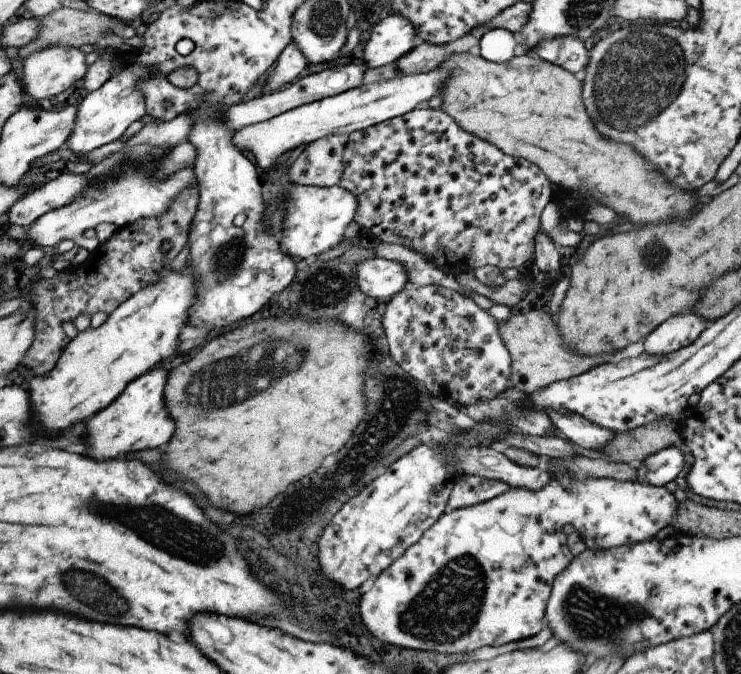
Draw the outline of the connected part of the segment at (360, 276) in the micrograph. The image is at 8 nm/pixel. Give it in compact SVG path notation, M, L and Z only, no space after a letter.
M374 257L354 264L355 282L366 296L388 301L408 284L407 270L397 262Z

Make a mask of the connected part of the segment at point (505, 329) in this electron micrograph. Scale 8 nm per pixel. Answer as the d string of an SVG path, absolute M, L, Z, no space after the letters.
M536 309L522 314L514 314L508 320L499 322L500 338L511 356L509 384L530 396L556 381L563 381L596 367L594 357L572 353L563 340L550 313Z

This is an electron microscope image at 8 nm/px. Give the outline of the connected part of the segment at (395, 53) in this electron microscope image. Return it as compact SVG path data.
M390 14L374 27L360 62L370 69L392 64L416 46L416 37L416 29L409 20Z

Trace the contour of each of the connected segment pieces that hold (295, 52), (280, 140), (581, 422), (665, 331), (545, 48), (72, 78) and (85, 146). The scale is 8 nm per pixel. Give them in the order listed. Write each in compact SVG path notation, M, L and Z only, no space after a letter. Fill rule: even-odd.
M290 43L278 57L276 66L270 72L265 84L261 90L262 95L269 95L274 91L279 91L284 84L292 82L298 78L298 74L304 70L308 62L305 56L295 47L294 43Z
M440 69L358 86L336 96L293 108L270 120L245 126L232 133L231 141L239 151L254 154L256 166L264 173L276 166L280 156L296 150L298 146L310 145L330 135L350 135L424 107L426 100L439 94L449 76L448 71Z
M566 409L551 410L547 415L553 422L553 426L557 427L567 440L575 442L586 450L601 450L610 439L613 440L615 432L606 430Z
M688 312L682 316L674 316L660 324L646 340L646 353L660 356L675 353L685 346L691 345L700 333L708 326L710 320L695 312Z
M577 36L544 39L535 46L532 54L575 75L581 75L589 61L589 52L584 47L584 41Z
M48 47L24 59L19 64L18 70L22 78L24 94L28 94L35 102L44 98L51 99L64 90L68 90L74 82L83 78L88 65L85 61L85 54L79 52L77 48Z
M126 64L123 70L108 79L77 106L75 121L66 144L74 154L85 155L91 150L123 136L126 128L136 120L146 120L145 96L137 89L138 79L147 79L149 69L141 65Z

